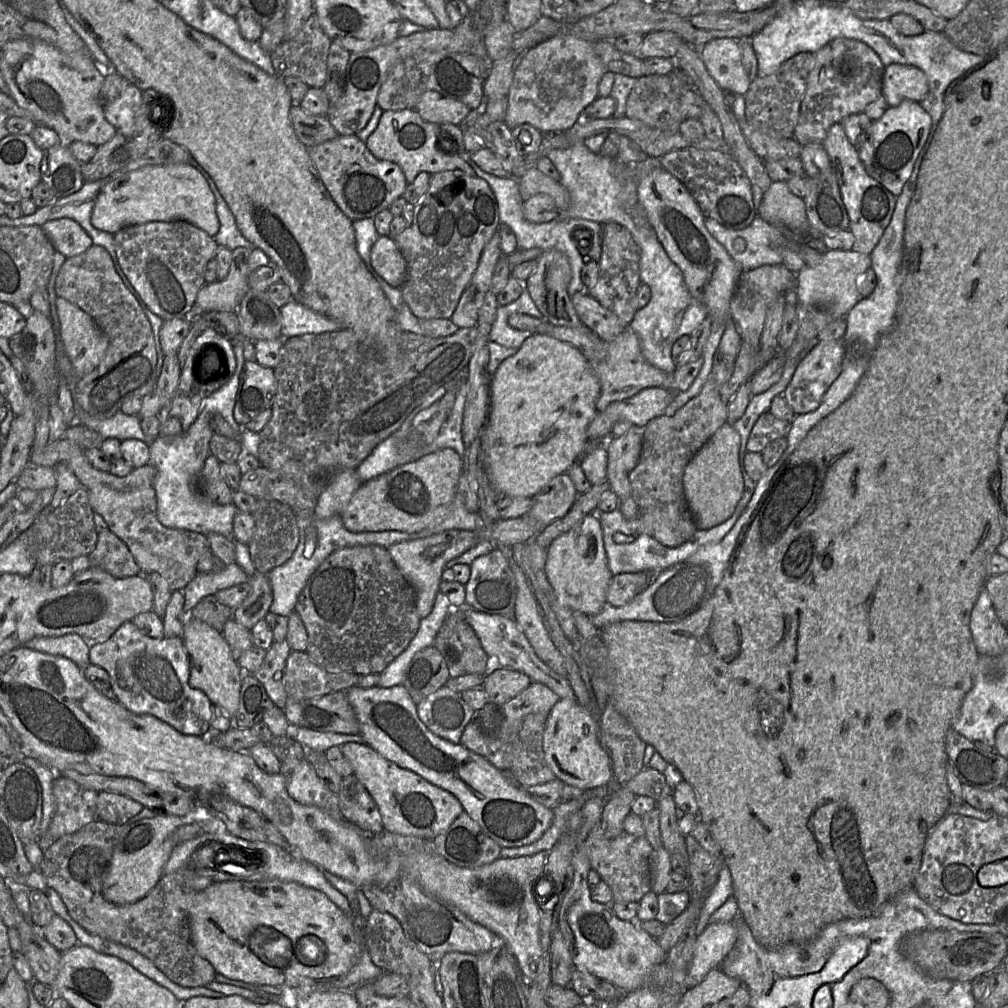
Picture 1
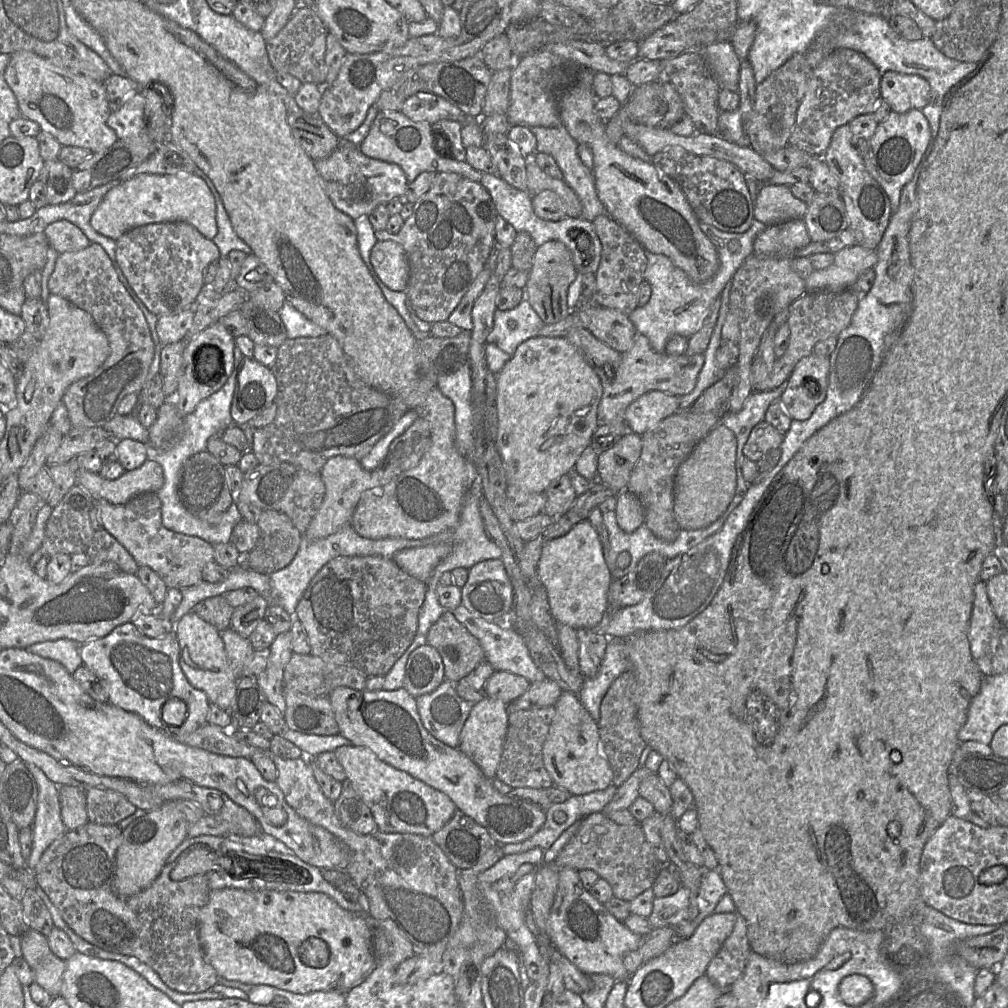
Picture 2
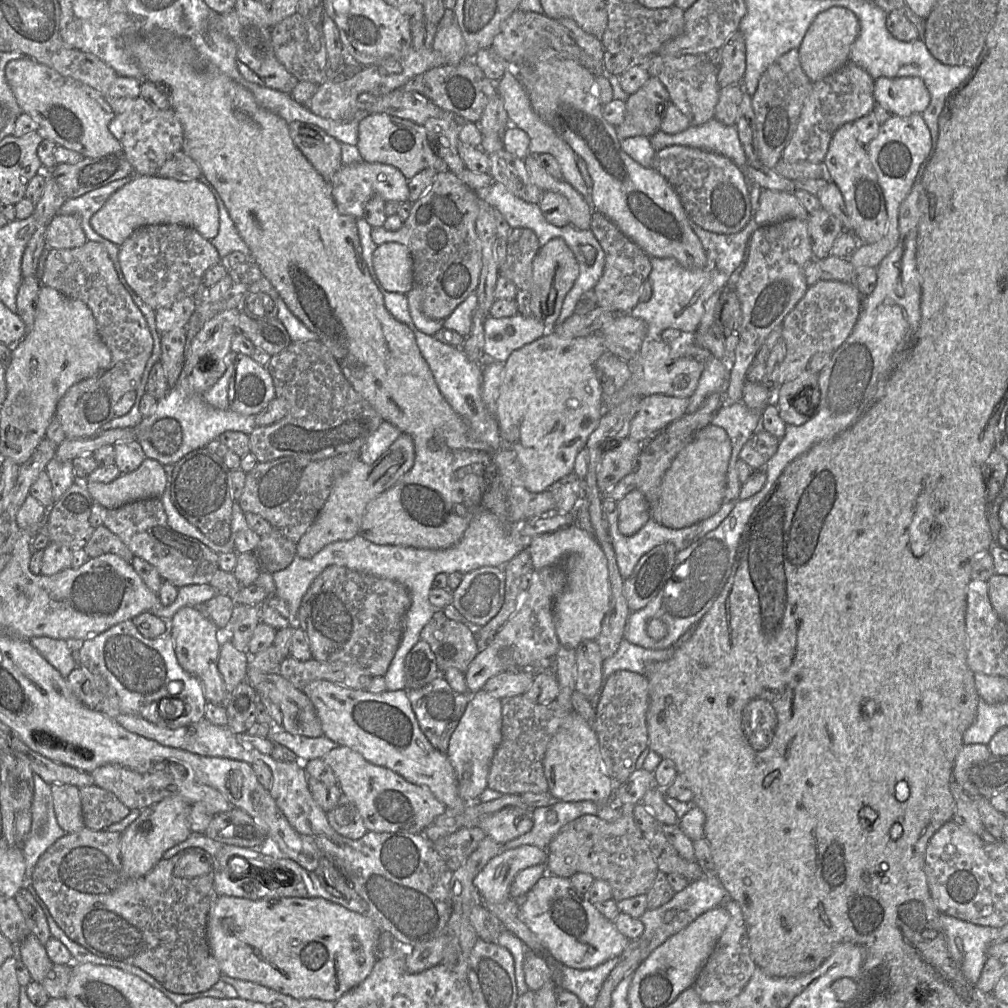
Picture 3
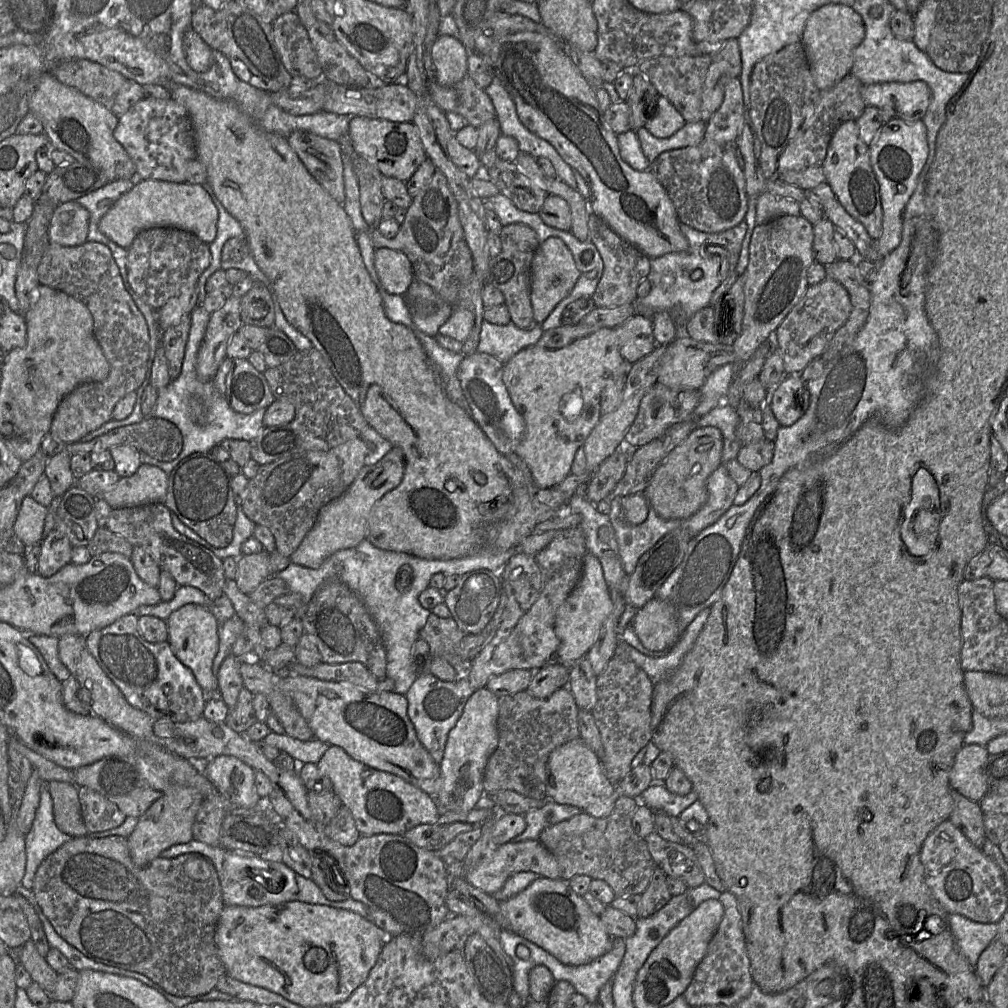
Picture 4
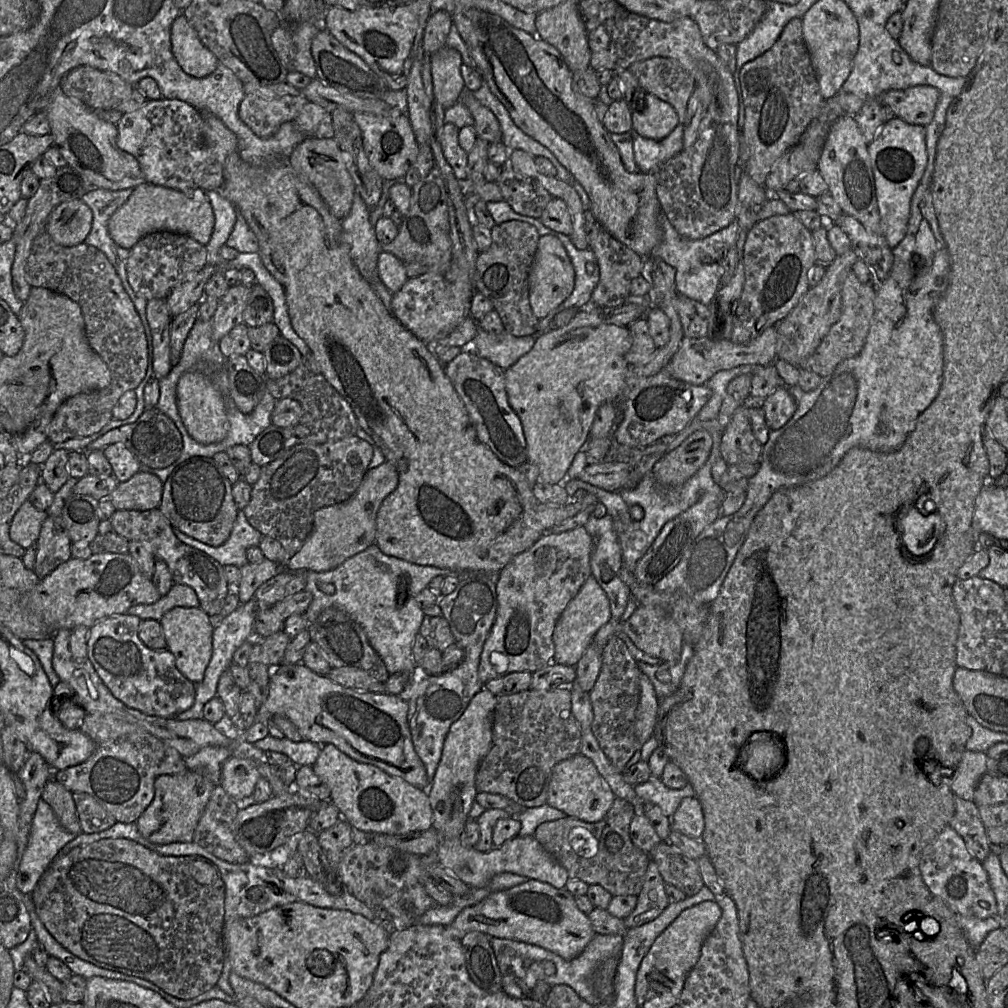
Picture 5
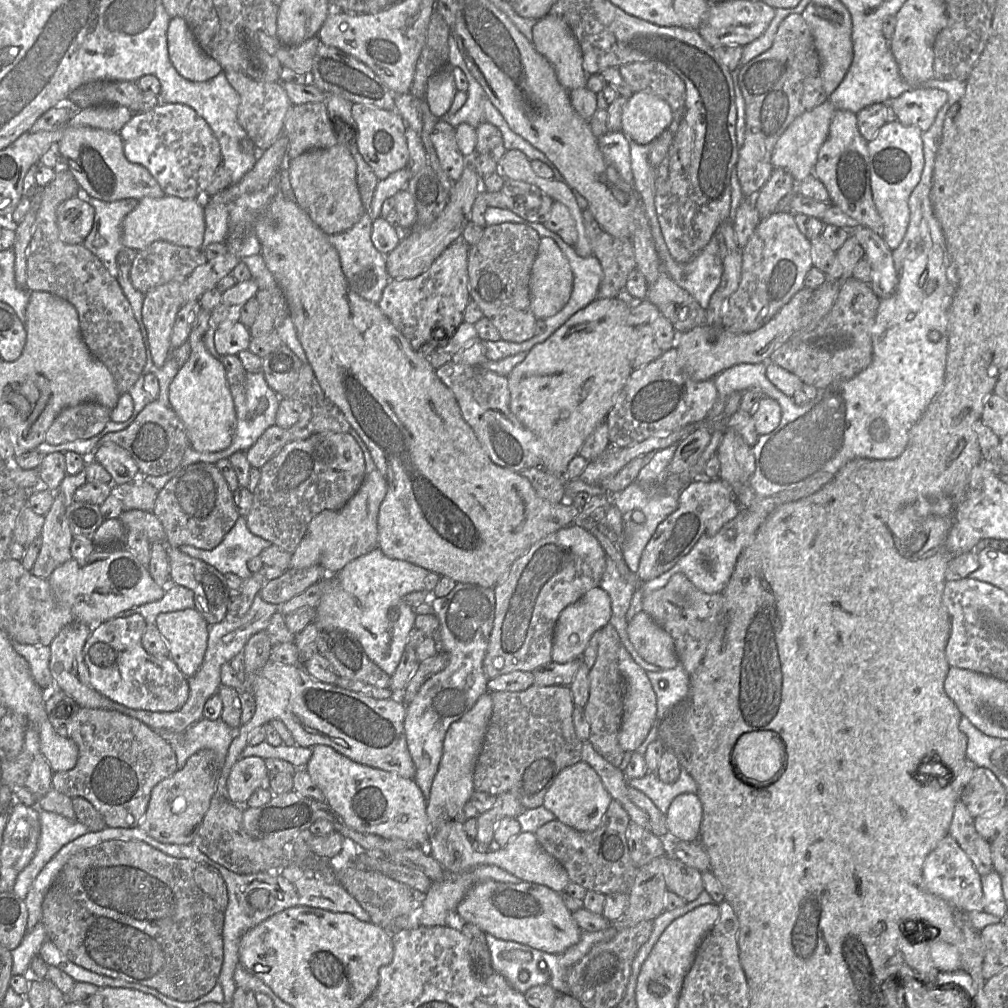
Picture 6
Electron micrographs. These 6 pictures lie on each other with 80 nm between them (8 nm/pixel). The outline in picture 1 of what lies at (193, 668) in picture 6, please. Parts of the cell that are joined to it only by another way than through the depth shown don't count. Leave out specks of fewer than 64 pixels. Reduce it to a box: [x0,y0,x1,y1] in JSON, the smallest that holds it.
[181,616,245,719]

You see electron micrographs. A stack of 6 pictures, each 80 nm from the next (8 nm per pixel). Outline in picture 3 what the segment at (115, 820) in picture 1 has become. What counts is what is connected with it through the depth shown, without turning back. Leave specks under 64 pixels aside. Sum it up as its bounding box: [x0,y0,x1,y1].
[79,785,131,830]

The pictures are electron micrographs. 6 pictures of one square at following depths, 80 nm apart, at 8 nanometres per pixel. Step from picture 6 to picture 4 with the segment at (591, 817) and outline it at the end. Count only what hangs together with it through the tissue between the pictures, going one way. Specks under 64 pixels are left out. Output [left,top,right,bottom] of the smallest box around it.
[546,738,619,818]

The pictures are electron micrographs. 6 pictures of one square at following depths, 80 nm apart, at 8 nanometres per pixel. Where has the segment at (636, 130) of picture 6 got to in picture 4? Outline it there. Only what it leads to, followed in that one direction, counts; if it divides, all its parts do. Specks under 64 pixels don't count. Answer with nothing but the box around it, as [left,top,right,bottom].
[644,95,686,137]

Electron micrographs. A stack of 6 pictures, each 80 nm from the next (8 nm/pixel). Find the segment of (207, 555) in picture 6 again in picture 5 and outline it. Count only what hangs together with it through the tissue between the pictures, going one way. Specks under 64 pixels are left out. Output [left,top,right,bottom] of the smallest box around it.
[172,510,262,568]

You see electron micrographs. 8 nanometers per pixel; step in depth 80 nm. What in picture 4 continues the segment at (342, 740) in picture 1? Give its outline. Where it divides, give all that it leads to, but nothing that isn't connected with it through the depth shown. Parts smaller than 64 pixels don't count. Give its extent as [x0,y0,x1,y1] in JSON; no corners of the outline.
[262,731,330,764]

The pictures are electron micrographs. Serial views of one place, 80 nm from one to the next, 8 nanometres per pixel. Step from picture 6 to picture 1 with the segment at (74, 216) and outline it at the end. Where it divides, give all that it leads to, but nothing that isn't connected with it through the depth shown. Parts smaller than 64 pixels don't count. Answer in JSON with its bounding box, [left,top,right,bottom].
[41,218,93,258]

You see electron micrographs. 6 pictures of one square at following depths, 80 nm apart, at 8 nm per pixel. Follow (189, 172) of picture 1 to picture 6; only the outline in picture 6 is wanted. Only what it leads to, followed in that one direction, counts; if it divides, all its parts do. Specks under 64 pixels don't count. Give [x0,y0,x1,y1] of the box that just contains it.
[122,195,205,251]

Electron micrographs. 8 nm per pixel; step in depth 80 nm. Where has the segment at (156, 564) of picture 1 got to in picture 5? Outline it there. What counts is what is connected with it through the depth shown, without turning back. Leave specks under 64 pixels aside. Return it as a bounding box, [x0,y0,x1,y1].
[109,507,234,618]

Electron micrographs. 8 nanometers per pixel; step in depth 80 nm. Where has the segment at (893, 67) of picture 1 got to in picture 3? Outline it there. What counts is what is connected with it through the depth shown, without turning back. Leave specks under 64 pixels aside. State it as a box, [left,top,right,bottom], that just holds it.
[874,77,930,117]

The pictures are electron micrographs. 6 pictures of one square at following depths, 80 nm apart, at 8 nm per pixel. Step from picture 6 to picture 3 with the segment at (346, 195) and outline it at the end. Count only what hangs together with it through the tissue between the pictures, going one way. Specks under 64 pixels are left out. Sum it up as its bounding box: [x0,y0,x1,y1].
[288,121,342,182]

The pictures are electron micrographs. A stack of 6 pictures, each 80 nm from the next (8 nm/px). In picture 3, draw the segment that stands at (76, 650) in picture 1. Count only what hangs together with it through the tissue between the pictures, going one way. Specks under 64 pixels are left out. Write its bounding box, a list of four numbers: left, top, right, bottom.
[30,636,78,679]

